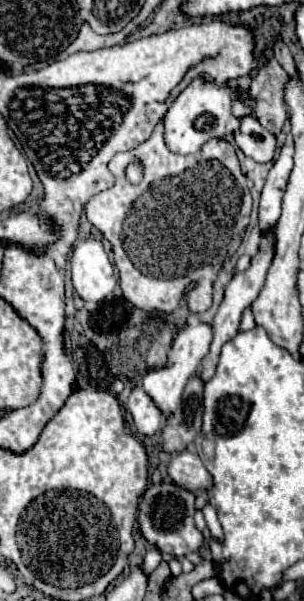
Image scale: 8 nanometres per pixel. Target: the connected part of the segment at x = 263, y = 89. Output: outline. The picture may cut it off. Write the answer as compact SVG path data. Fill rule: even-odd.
M266 51L266 57L268 63L260 67L256 77L252 77L252 85L248 89L250 95L256 99L256 107L250 109L236 101L234 115L236 117L254 115L264 129L278 135L288 119L288 105L284 101L284 85L288 83L288 75L272 57L270 51Z

